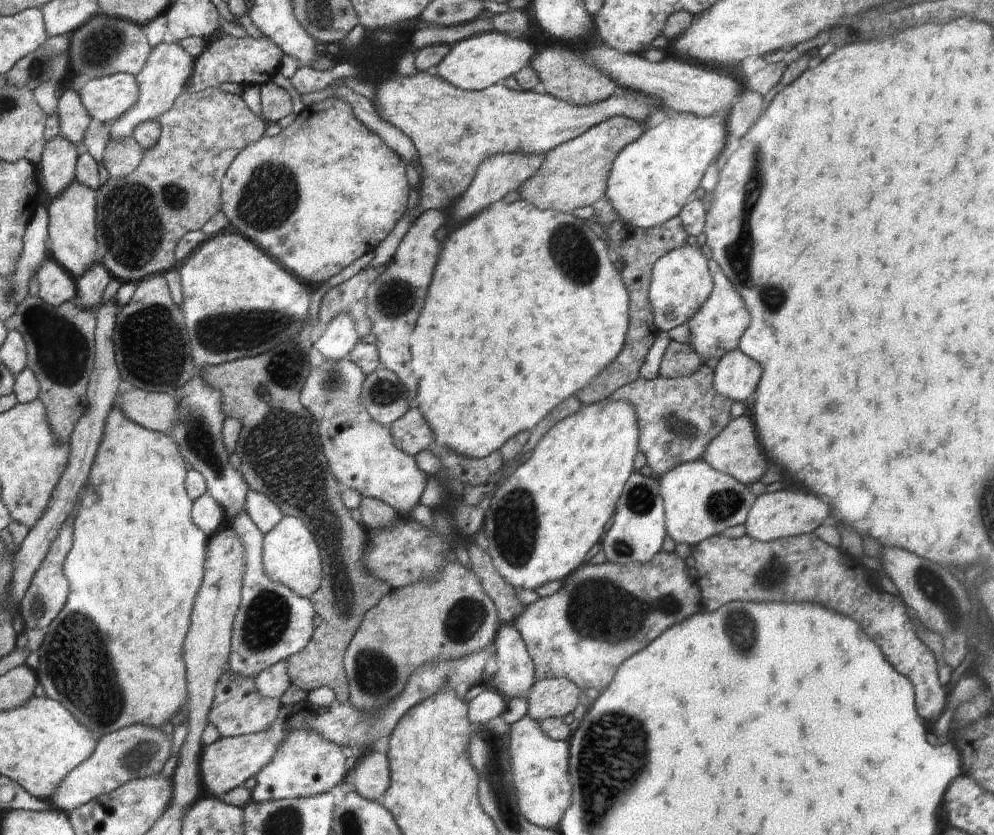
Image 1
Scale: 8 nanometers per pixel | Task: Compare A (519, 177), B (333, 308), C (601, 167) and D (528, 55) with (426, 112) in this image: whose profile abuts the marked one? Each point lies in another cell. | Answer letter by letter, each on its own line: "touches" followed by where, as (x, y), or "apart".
A: touches (496, 154)
B: touches (374, 268)
C: touches (601, 121)
D: touches (460, 87)

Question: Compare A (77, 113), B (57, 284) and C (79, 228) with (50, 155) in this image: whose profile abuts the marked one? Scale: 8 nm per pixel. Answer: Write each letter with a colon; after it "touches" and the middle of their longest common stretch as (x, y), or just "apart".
A: touches (65, 138)
B: apart
C: touches (65, 187)

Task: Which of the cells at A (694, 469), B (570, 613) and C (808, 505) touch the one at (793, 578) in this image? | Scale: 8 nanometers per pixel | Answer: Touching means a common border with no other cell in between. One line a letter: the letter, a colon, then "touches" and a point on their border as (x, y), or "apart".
A: touches (705, 539)
B: touches (700, 593)
C: touches (777, 538)

